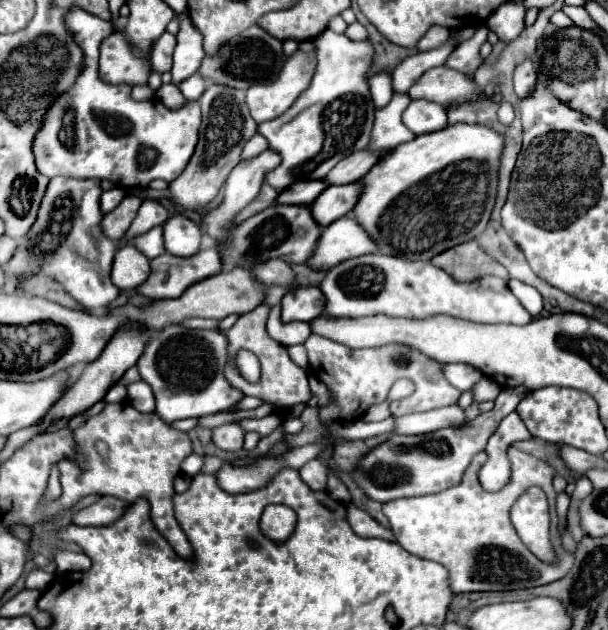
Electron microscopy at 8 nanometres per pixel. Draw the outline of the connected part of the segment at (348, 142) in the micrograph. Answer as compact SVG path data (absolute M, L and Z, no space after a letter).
M326 30L316 40L318 68L310 88L294 102L294 106L276 120L258 124L270 148L276 150L282 162L264 176L264 182L278 192L286 190L294 182L320 180L348 154L364 150L370 142L374 104L368 90L368 72L372 66L374 46L368 40L354 42L344 34Z

